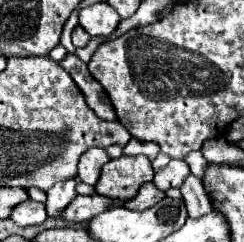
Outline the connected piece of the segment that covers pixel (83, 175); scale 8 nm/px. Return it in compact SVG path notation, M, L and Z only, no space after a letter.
M102 147L88 149L86 153L82 153L80 163L78 163L78 179L88 185L96 185L102 165L108 161L110 161L110 157L108 157L106 149L102 149Z

